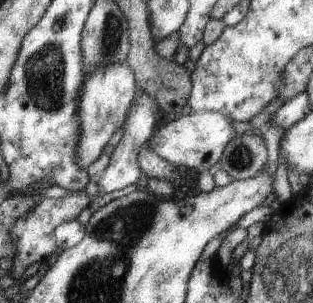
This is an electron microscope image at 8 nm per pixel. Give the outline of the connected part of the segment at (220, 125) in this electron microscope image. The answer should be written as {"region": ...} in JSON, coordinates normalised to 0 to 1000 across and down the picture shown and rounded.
{"region":[[[645,366],[645,373],[575,380],[565,393],[524,406],[505,419],[498,439],[492,432],[470,475],[479,498],[492,498],[518,525],[565,545],[575,558],[620,558],[639,574],[645,564],[690,558],[703,525],[716,518],[709,498],[719,498],[719,485],[748,449],[754,439],[741,426],[735,383],[693,366]]]}

